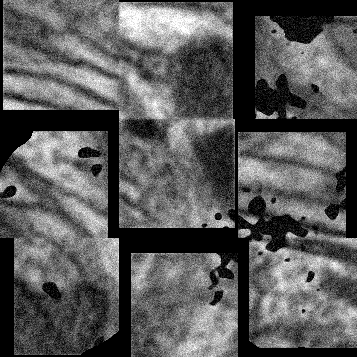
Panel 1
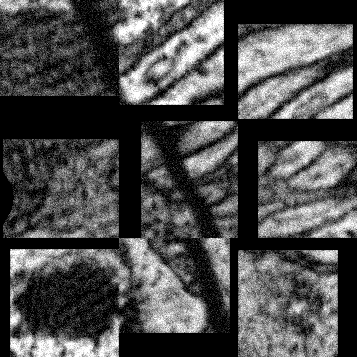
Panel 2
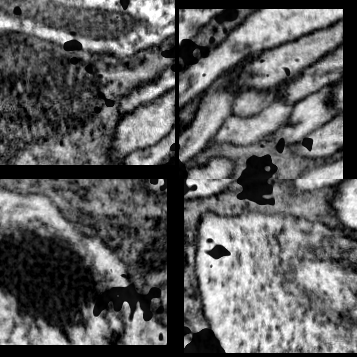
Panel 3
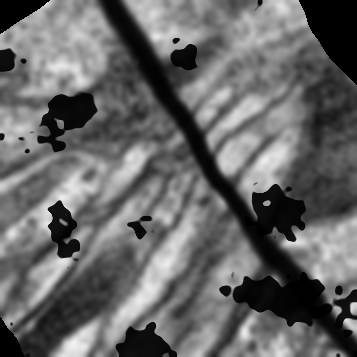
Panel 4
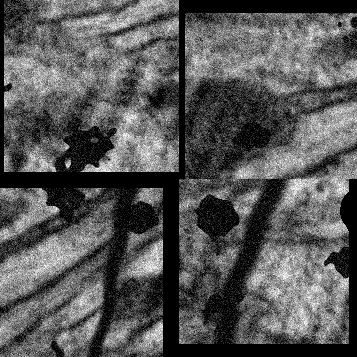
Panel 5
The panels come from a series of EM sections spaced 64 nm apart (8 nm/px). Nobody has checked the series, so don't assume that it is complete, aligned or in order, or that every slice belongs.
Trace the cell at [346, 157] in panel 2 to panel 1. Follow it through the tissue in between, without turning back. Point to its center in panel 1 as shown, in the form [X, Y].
[56, 228]

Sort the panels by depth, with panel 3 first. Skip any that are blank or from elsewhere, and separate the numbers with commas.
3, 2, 1, 5, 4

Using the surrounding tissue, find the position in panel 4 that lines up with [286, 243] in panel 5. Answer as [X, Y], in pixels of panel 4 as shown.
[36, 156]

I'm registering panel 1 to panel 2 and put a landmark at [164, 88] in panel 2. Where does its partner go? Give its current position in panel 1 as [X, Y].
[332, 234]

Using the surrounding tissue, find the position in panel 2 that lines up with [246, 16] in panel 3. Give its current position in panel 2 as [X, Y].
[212, 5]

